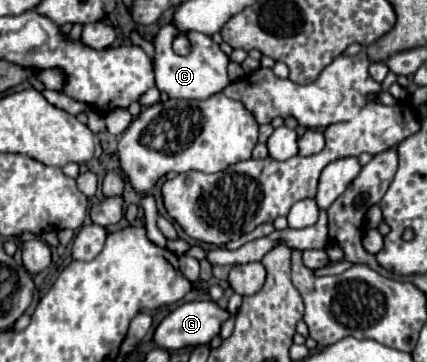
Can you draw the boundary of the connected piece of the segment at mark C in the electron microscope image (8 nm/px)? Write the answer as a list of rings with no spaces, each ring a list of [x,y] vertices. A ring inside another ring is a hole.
[[[172,24],[162,26],[162,28],[158,30],[158,34],[154,36],[154,46],[156,46],[156,68],[154,68],[154,72],[156,72],[156,86],[158,86],[158,90],[166,92],[170,98],[206,100],[210,94],[216,94],[216,92],[220,92],[224,86],[230,84],[230,78],[228,78],[228,72],[226,72],[230,60],[228,60],[228,56],[220,50],[220,46],[218,46],[216,42],[212,42],[212,38],[208,38],[208,36],[204,36],[204,34],[200,34],[200,32],[190,32],[188,38],[190,38],[190,42],[192,42],[192,52],[190,52],[188,56],[178,56],[178,54],[174,54],[172,46],[168,44],[168,26],[172,26]]]

